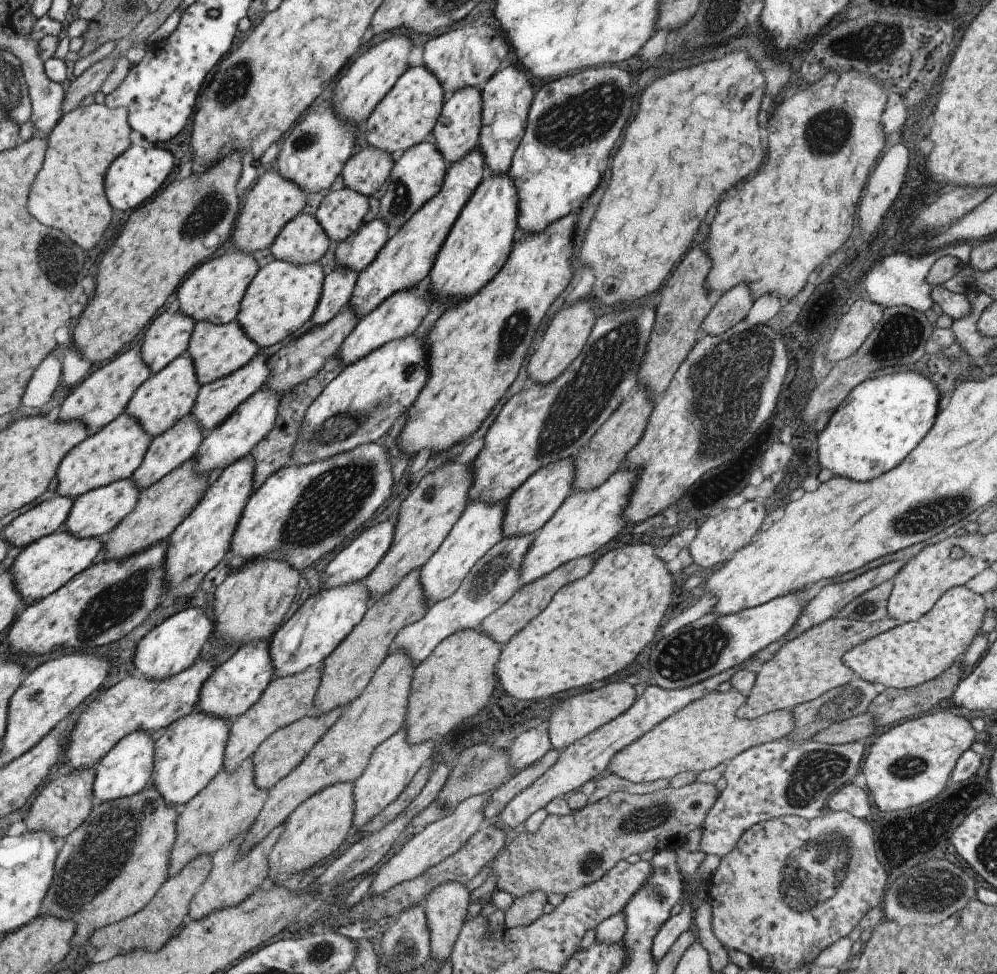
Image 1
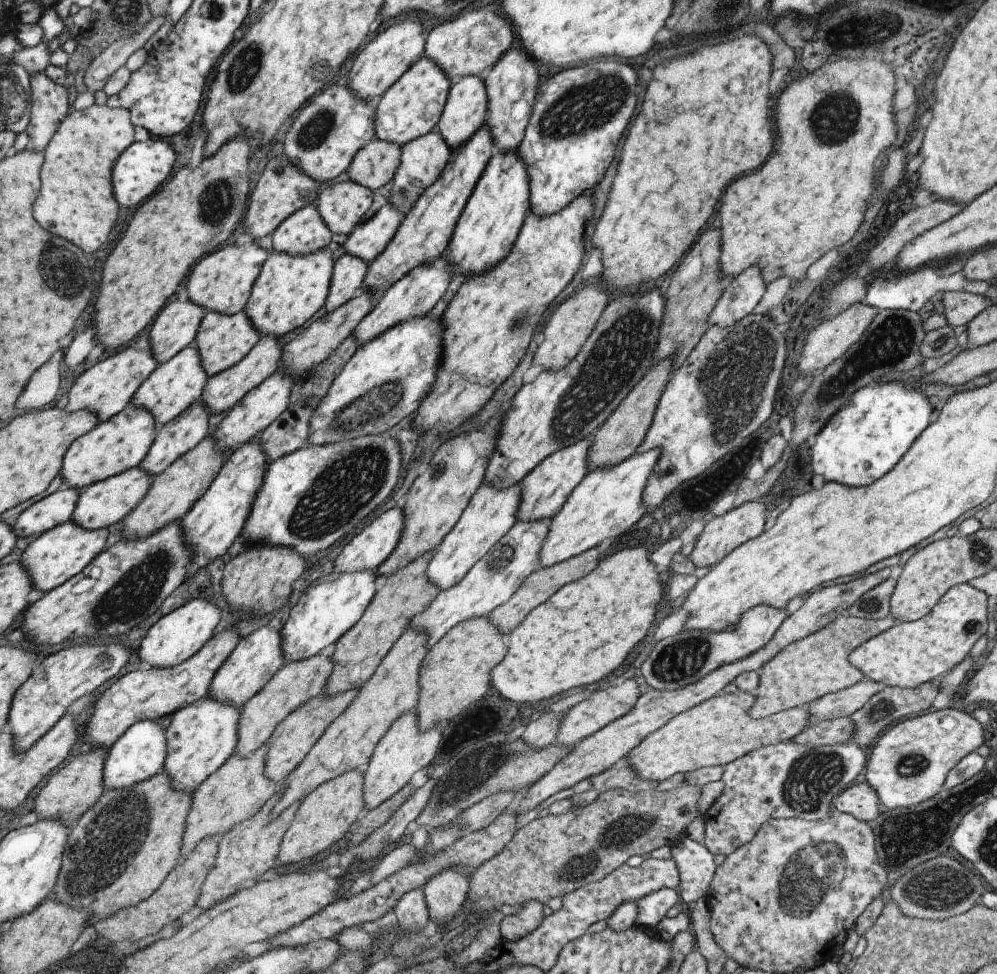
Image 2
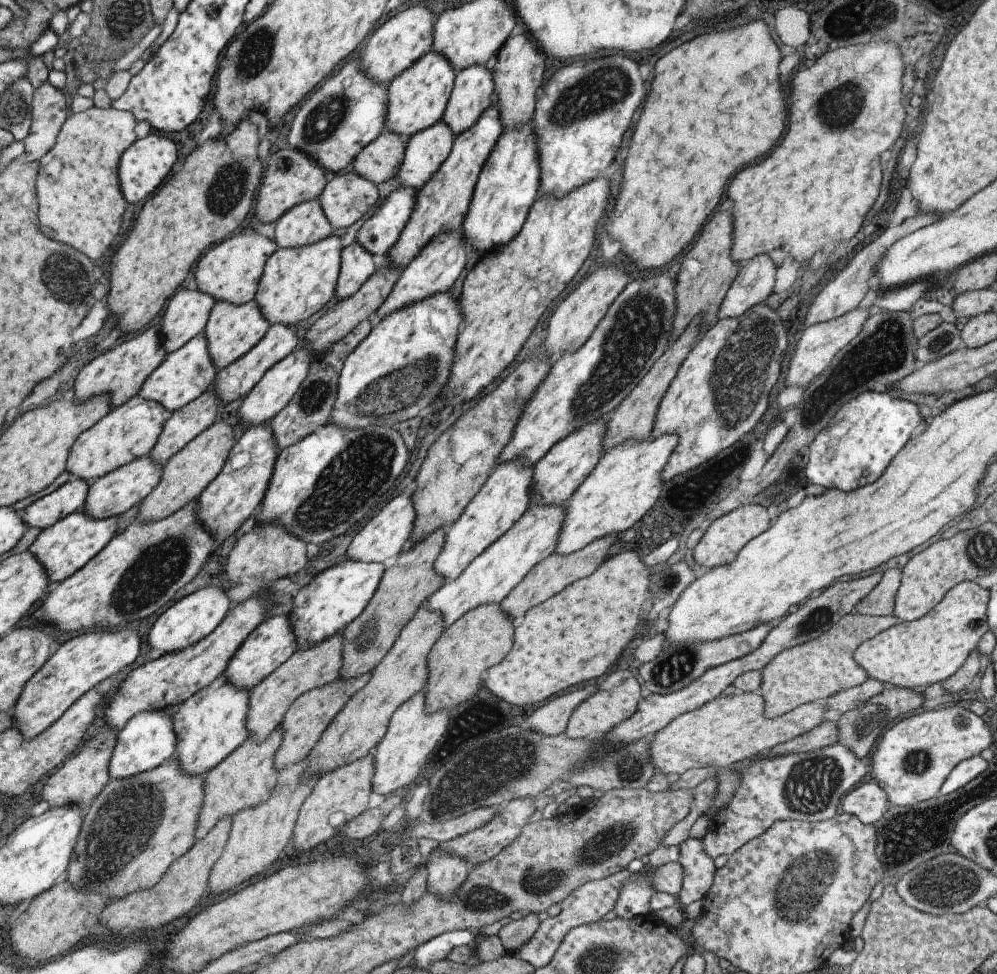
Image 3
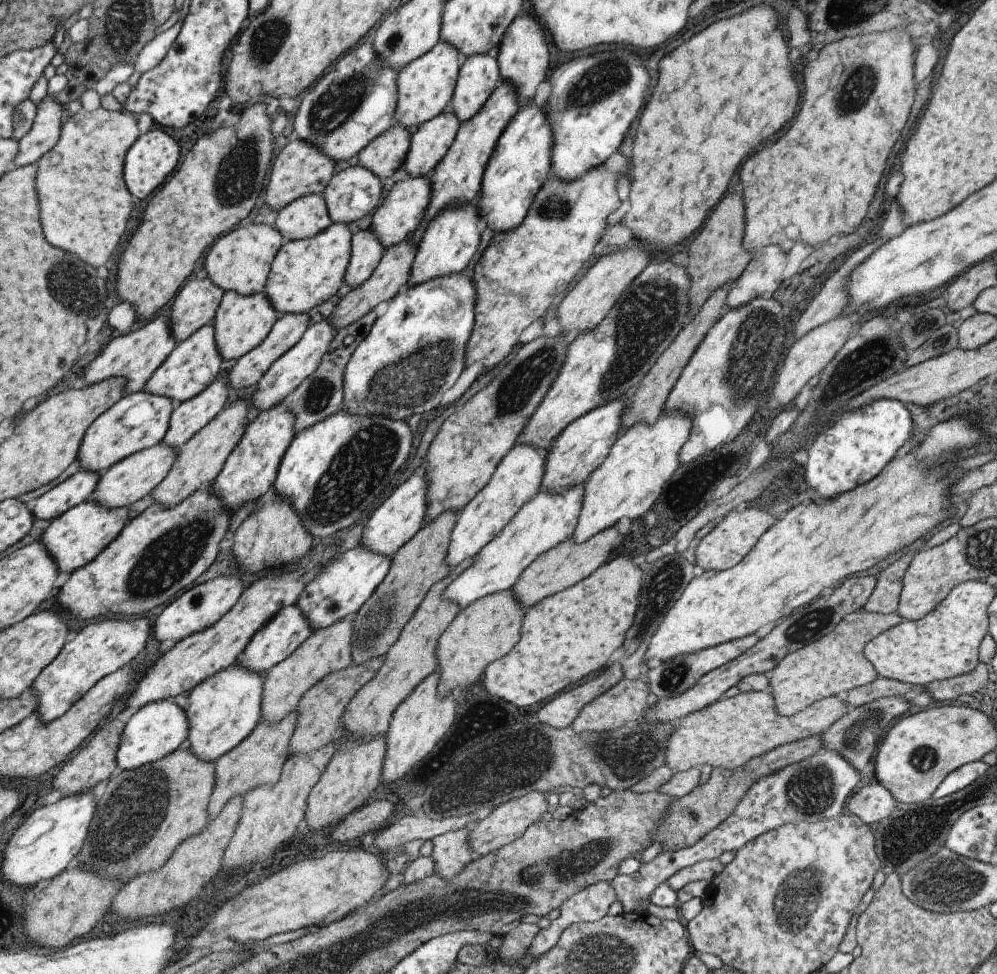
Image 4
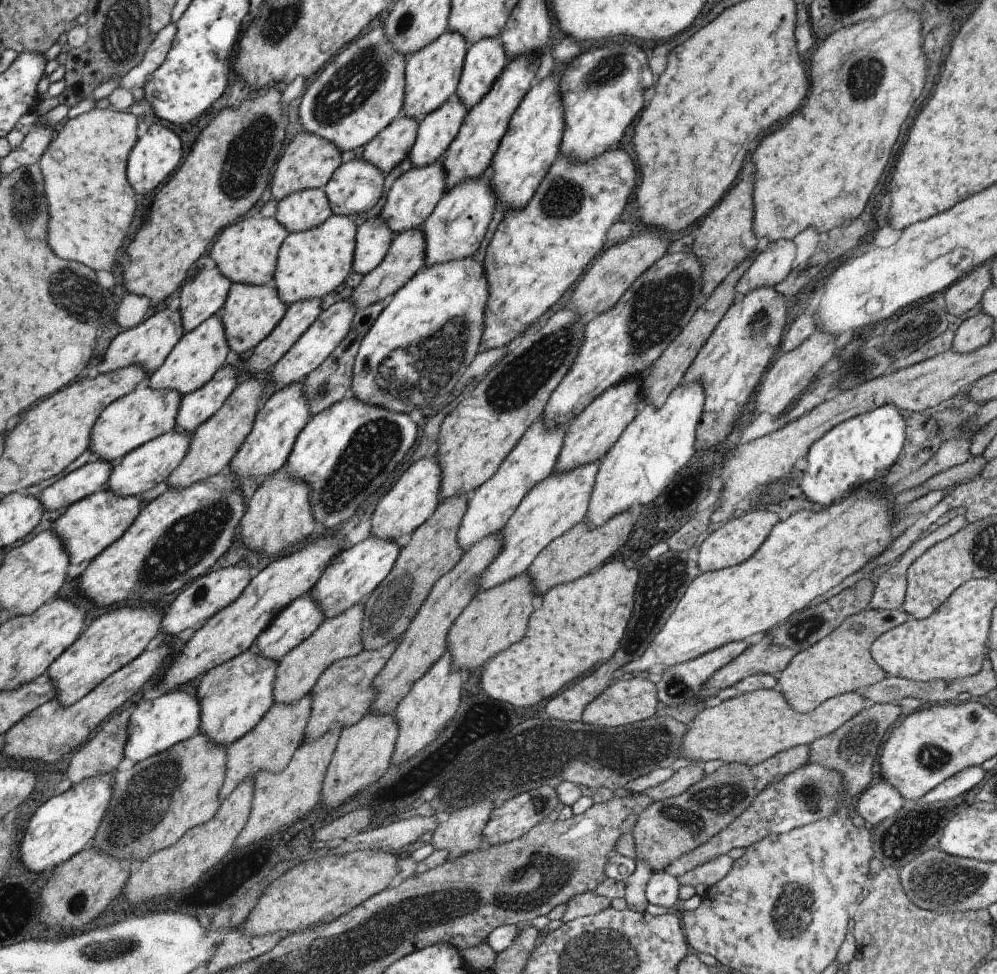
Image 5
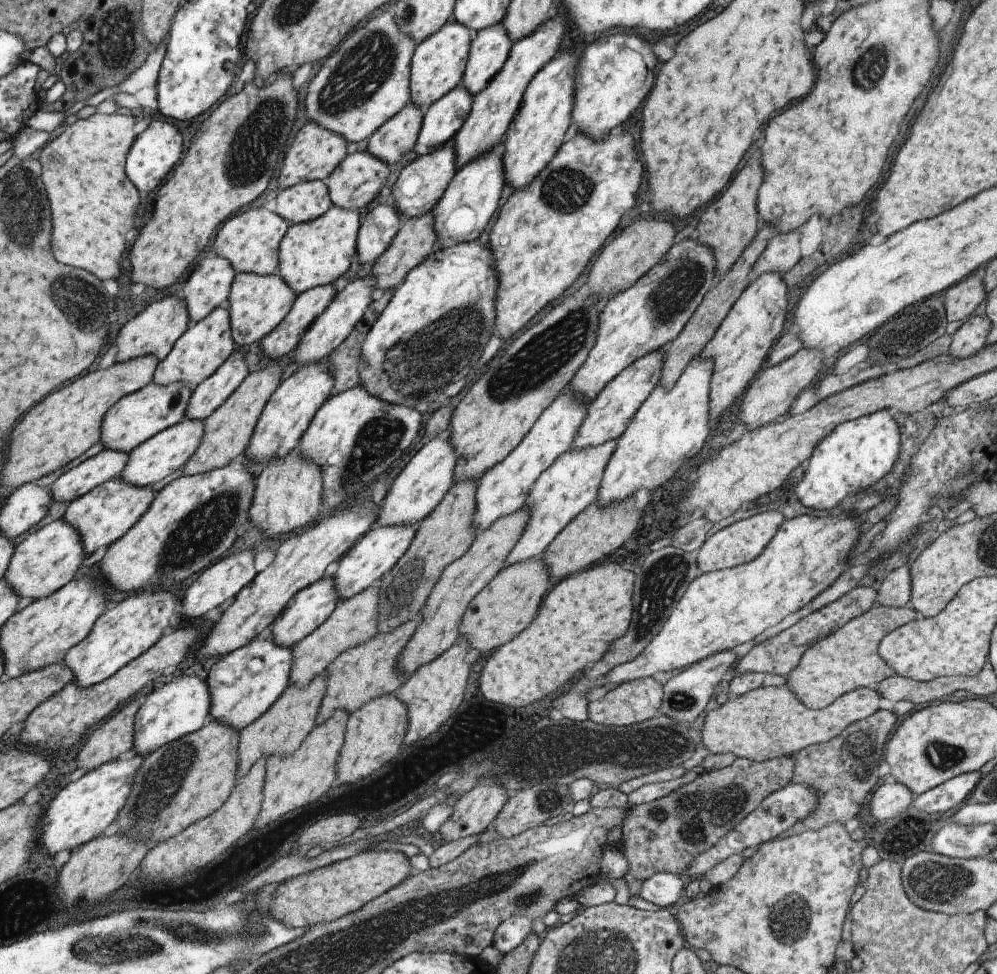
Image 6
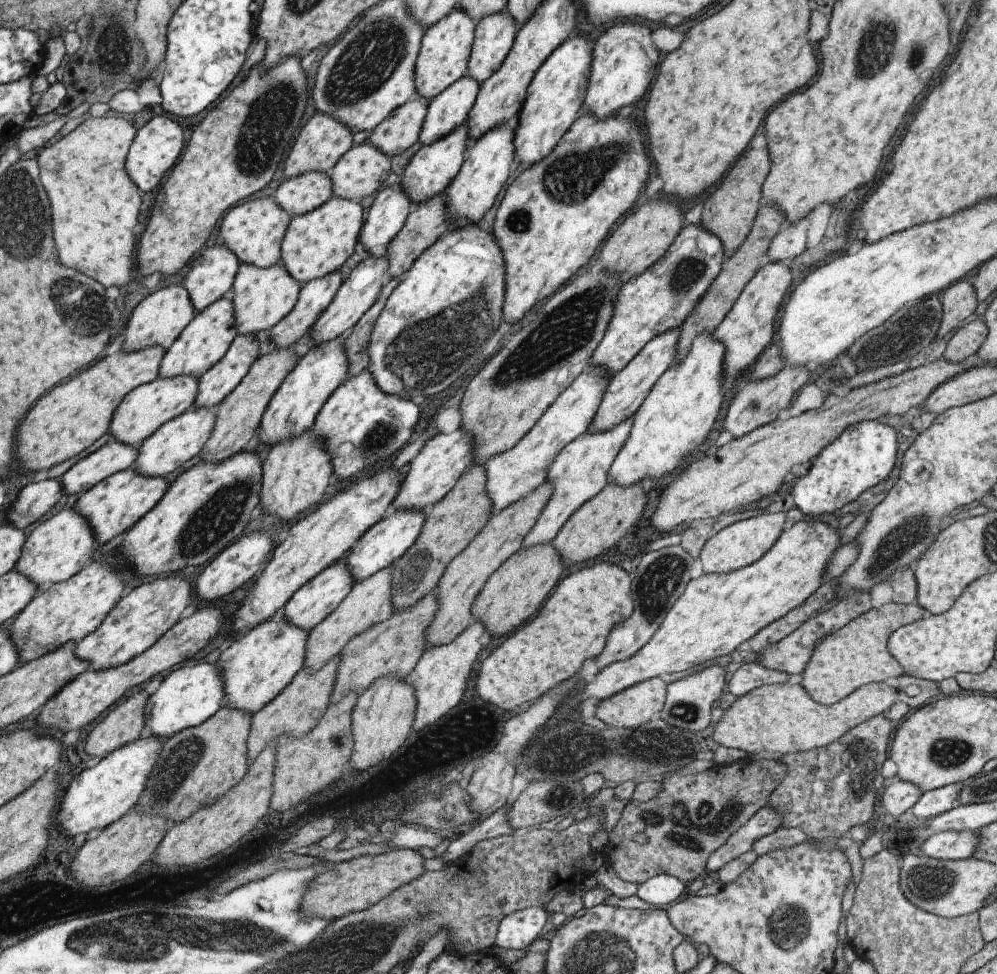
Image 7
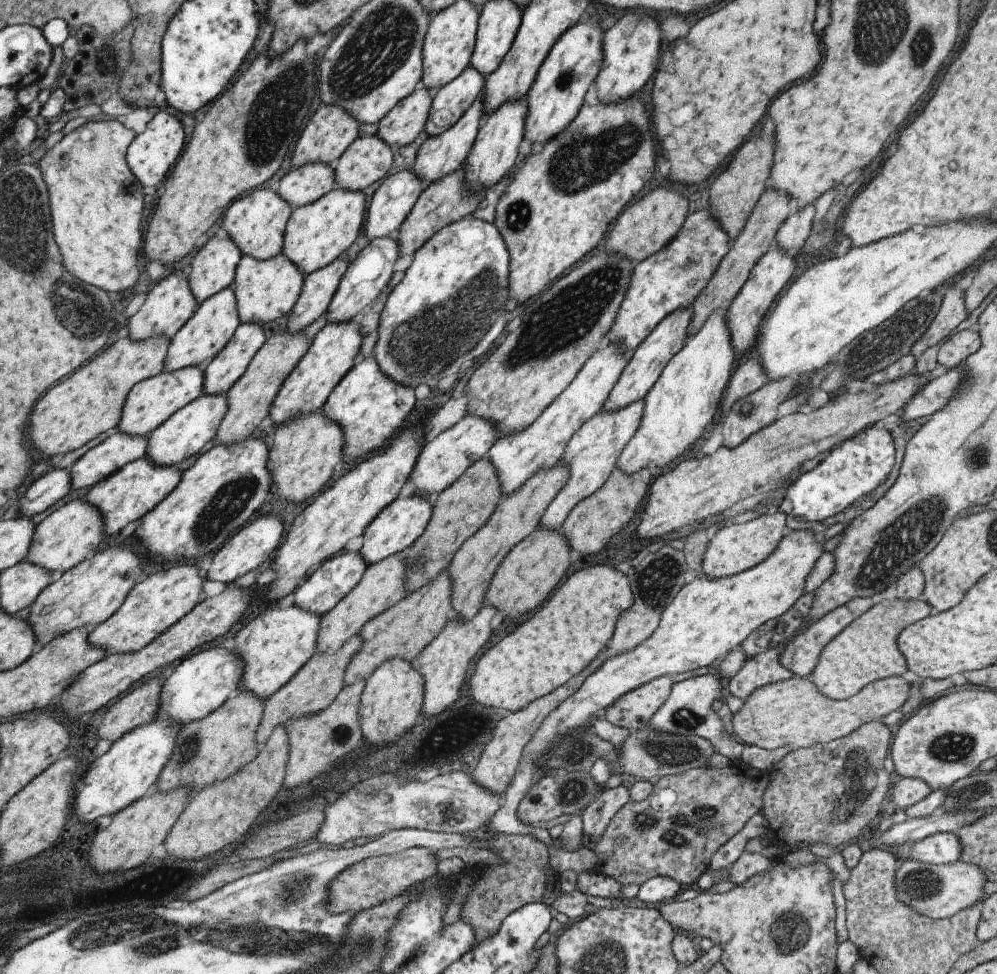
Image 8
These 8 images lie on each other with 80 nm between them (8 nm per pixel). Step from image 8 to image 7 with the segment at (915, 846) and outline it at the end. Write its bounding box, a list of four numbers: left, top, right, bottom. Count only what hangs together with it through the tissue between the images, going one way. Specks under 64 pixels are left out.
[920,830,981,859]

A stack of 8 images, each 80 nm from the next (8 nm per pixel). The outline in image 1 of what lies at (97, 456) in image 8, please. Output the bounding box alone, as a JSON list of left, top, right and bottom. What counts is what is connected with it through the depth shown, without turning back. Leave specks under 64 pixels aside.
[1,497,72,548]

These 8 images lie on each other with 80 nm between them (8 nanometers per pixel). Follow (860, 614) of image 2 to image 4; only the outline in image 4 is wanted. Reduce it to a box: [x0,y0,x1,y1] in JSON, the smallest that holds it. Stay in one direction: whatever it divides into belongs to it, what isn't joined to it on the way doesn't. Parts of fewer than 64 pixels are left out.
[861,550,915,615]

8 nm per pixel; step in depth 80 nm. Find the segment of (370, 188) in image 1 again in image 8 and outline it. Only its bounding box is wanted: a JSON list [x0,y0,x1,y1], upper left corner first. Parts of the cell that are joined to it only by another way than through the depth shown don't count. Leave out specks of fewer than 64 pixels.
[376,86,432,150]

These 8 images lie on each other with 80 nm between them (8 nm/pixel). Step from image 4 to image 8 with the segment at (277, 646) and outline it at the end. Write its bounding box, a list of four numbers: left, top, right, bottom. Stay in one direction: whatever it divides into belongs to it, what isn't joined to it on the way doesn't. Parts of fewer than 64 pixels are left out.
[292,551,366,616]

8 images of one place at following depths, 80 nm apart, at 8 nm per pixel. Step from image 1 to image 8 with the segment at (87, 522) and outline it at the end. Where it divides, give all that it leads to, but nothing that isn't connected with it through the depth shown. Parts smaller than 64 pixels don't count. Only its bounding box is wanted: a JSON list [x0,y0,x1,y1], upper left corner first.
[143,395,225,467]

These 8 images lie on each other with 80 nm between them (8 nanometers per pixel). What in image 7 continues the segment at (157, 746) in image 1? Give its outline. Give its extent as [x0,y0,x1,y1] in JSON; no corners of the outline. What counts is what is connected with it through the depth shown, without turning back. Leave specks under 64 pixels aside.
[214,614,306,715]

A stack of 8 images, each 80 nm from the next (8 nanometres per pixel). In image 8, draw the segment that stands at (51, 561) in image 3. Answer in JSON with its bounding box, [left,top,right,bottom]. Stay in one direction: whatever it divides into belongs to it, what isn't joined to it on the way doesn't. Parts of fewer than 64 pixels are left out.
[82,457,181,536]

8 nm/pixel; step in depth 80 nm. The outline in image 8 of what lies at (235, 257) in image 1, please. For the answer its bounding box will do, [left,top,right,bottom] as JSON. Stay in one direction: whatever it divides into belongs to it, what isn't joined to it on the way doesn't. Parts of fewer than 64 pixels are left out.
[221,190,291,261]

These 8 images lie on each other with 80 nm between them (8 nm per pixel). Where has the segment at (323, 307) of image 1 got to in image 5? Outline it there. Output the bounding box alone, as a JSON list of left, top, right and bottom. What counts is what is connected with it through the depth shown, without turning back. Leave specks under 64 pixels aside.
[351,214,393,274]

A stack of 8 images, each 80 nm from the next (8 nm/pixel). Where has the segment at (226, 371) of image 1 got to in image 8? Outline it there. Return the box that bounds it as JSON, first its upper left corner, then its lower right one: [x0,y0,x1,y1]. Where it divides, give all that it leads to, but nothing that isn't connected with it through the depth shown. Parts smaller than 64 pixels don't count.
[231,253,303,325]

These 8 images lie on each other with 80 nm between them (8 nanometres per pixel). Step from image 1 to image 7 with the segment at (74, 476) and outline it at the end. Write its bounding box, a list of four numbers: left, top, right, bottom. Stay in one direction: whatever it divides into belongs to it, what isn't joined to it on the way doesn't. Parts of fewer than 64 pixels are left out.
[107,375,198,447]

